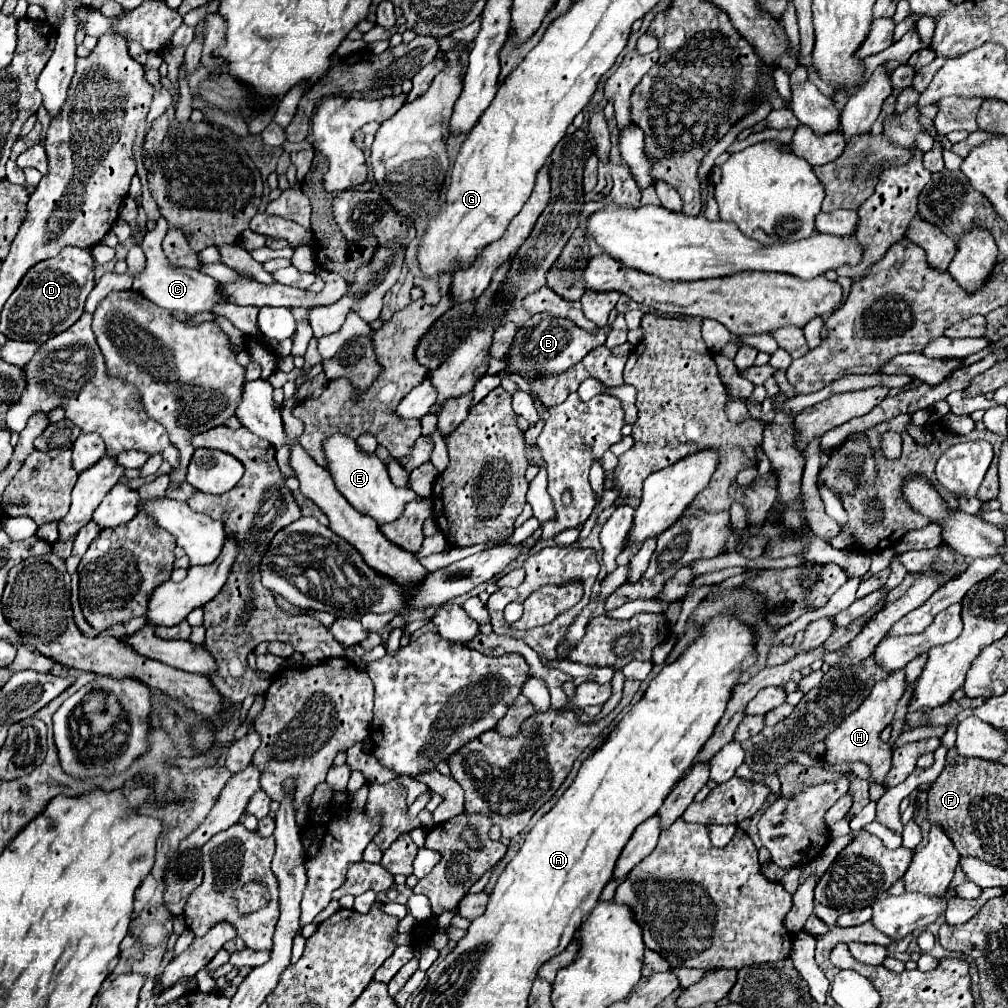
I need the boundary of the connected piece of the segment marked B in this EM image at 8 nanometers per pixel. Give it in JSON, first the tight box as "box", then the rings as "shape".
{"box":[506,308,618,380],"shape":[[[614,308],[609,315],[608,324],[610,326],[598,326],[596,332],[588,332],[588,330],[576,326],[572,320],[554,318],[548,314],[536,314],[518,330],[512,352],[506,358],[506,364],[512,372],[522,374],[526,380],[532,380],[532,376],[540,376],[540,374],[546,376],[548,372],[564,372],[572,364],[578,364],[588,352],[592,352],[594,348],[598,348],[606,342],[606,336],[608,336],[606,328],[612,328],[617,315],[618,311]]]}

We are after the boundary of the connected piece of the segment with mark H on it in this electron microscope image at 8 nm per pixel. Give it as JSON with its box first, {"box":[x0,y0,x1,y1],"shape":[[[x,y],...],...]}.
{"box":[824,670,906,784],"shape":[[[896,670],[892,672],[888,678],[880,680],[870,696],[860,704],[858,710],[854,710],[834,732],[828,734],[828,750],[824,754],[824,762],[830,762],[830,764],[836,764],[836,762],[852,762],[852,760],[862,760],[870,766],[872,770],[872,778],[882,784],[884,776],[888,774],[890,770],[890,764],[892,764],[892,750],[888,748],[886,742],[880,740],[880,732],[892,722],[894,718],[894,712],[896,712],[896,704],[898,700],[902,698],[904,694],[904,688],[906,688],[906,682],[904,682],[904,670]]]}

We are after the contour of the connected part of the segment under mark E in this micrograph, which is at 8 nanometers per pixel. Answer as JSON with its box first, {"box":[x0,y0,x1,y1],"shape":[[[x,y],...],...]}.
{"box":[324,436,416,526],"shape":[[[330,436],[324,442],[324,452],[328,456],[328,470],[336,482],[336,488],[340,490],[340,494],[362,514],[374,518],[378,522],[378,526],[390,524],[394,520],[398,520],[404,512],[404,507],[408,502],[416,498],[416,494],[408,488],[396,488],[390,482],[390,476],[386,472],[384,462],[372,454],[364,454],[360,452],[360,448],[356,446],[356,442],[348,436]]]}

